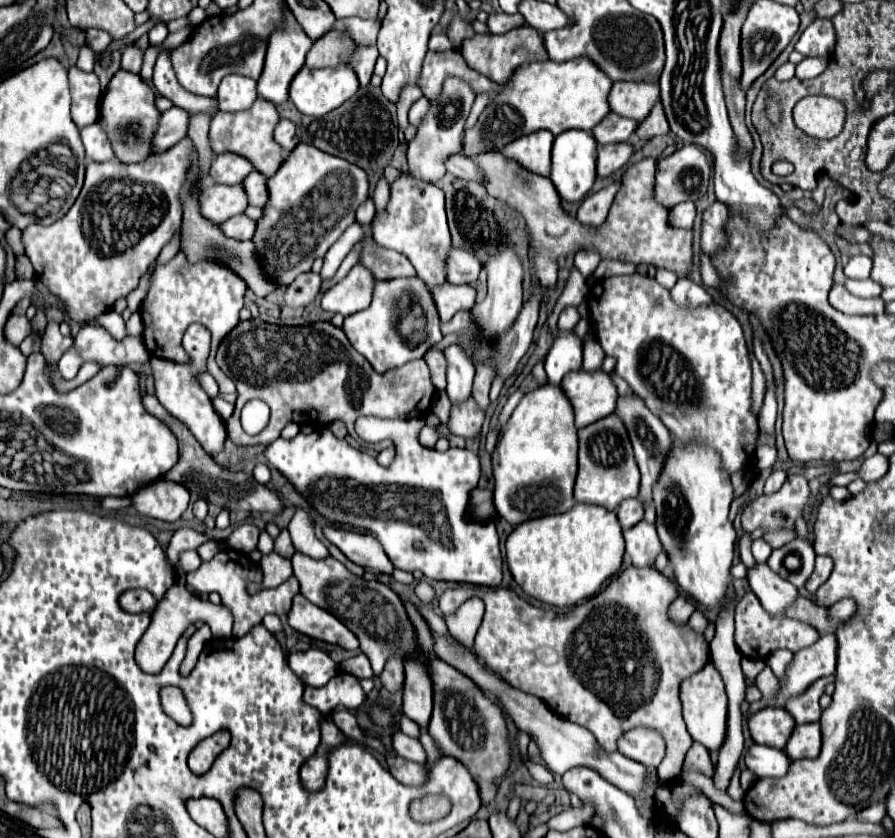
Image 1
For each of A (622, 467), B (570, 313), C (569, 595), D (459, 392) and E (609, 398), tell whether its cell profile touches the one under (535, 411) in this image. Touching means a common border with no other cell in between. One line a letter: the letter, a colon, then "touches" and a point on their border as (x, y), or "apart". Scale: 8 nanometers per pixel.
A: touches (577, 466)
B: apart
C: touches (544, 515)
D: apart
E: touches (570, 404)

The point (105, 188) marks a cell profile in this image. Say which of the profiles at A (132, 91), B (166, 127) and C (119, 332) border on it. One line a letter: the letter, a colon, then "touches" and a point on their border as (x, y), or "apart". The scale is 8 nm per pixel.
A: touches (133, 162)
B: touches (170, 147)
C: touches (104, 314)

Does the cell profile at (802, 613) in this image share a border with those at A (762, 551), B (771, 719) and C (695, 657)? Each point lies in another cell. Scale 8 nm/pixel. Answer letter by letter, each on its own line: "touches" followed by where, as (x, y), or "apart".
A: apart
B: apart
C: apart

